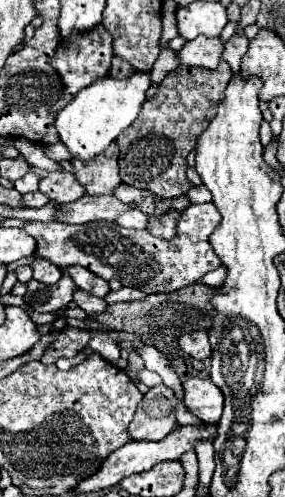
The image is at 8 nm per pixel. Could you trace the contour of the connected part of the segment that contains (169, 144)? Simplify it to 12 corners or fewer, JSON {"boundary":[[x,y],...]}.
{"boundary":[[178,67],[116,139],[122,183],[186,195],[230,77]]}

